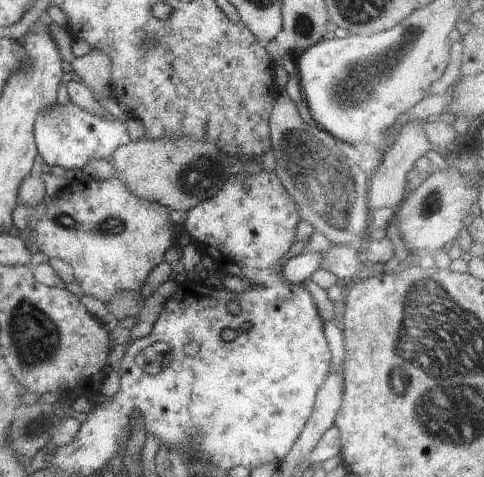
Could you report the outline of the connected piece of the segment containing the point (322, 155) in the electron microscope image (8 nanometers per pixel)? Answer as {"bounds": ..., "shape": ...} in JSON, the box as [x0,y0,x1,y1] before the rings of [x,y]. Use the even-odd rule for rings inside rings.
{"bounds":[269,88,371,245],"shape":[[[285,88],[281,89],[280,96],[275,100],[276,106],[273,106],[274,112],[271,111],[269,118],[269,127],[271,130],[271,148],[272,152],[277,158],[277,165],[275,167],[275,173],[279,176],[282,186],[287,190],[287,193],[295,200],[295,205],[297,206],[297,214],[299,215],[299,222],[309,222],[316,233],[323,234],[332,242],[333,245],[354,245],[354,240],[360,240],[362,236],[367,236],[366,228],[371,222],[371,218],[368,216],[366,197],[369,189],[369,177],[358,167],[355,159],[350,156],[350,150],[340,146],[339,140],[328,134],[326,131],[319,129],[319,127],[304,124],[303,120],[298,114],[298,109],[296,108],[296,103],[288,96],[287,90]]]}

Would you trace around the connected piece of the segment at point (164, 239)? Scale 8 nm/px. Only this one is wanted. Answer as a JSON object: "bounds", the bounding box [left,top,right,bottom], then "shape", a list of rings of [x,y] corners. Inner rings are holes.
{"bounds":[32,178,174,306],"shape":[[[112,178],[112,180],[104,180],[104,182],[96,182],[94,186],[86,186],[86,182],[72,182],[68,184],[68,188],[65,188],[60,192],[60,196],[56,197],[56,200],[52,202],[52,199],[46,200],[47,208],[44,215],[40,218],[37,223],[33,233],[32,246],[34,249],[40,250],[46,254],[46,256],[60,258],[64,262],[70,263],[72,268],[74,268],[74,274],[76,277],[76,282],[80,285],[84,294],[92,295],[93,297],[101,300],[106,306],[109,306],[111,298],[118,291],[134,291],[140,292],[142,287],[142,282],[146,282],[148,274],[150,271],[158,266],[162,261],[165,260],[165,252],[174,244],[173,228],[174,222],[170,218],[171,209],[167,206],[161,205],[158,201],[148,201],[147,199],[138,198],[134,195],[125,184],[118,178]]]}

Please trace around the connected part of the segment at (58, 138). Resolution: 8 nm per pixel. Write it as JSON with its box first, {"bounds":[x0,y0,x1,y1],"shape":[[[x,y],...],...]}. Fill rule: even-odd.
{"bounds":[35,102,131,170],"shape":[[[72,102],[66,105],[56,104],[36,119],[35,143],[46,164],[72,170],[82,168],[90,160],[103,158],[109,161],[116,148],[131,141],[126,127],[125,121],[97,117]]]}

